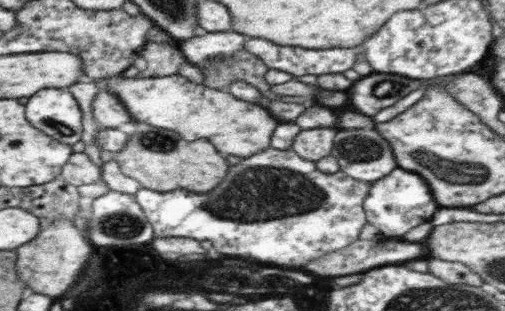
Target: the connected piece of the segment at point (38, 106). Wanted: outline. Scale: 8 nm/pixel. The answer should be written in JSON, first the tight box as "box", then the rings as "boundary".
{"box":[27,89,82,145],"boundary":[[[43,89],[27,99],[31,125],[57,141],[73,145],[82,138],[82,111],[65,89]]]}

